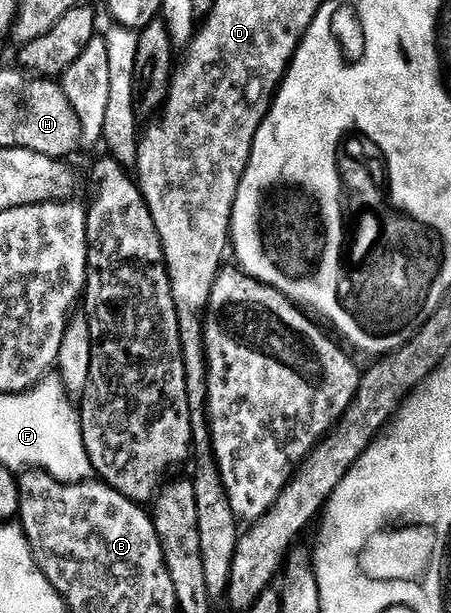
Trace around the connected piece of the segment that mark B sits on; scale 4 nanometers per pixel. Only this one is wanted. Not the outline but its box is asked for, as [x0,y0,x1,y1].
[18,468,168,576]

